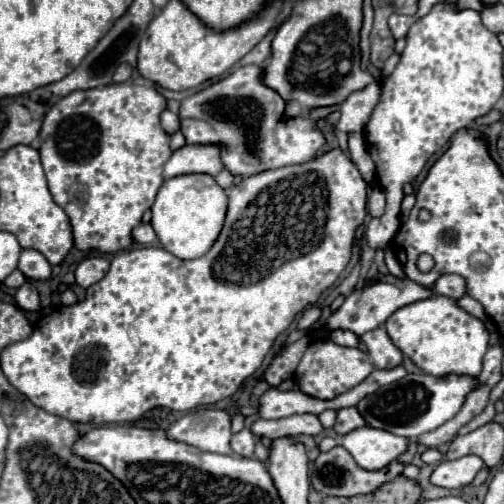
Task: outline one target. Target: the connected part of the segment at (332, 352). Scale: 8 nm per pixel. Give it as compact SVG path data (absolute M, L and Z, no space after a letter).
M319 338L319 340L313 340L309 344L309 348L305 350L305 354L297 366L295 378L297 378L297 384L303 394L319 398L319 400L331 400L335 396L355 388L357 384L361 384L371 372L373 372L373 364L363 350L337 346L329 338Z

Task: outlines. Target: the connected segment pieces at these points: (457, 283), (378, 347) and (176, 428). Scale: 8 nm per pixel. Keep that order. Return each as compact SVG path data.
M441 274L435 282L435 292L447 298L461 298L465 294L465 280L457 274Z
M383 326L361 334L359 340L367 346L375 368L387 370L387 368L395 368L395 366L401 364L403 356L399 352L399 348L395 348L395 344L391 342L391 338L389 338L389 334L385 332Z
M199 408L197 412L187 412L167 428L167 436L177 442L185 442L189 446L197 446L199 450L215 452L215 454L233 454L229 440L231 440L231 416L225 410L211 410Z

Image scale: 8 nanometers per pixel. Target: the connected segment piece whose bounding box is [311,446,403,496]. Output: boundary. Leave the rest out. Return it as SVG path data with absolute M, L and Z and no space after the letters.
M335 446L329 452L321 452L319 458L313 462L311 484L317 492L327 494L327 496L355 496L355 494L373 492L375 488L379 488L379 484L385 484L387 480L393 480L401 472L403 472L403 464L399 464L399 462L391 462L391 472L385 472L385 470L367 472L367 470L363 470L355 464L353 456L343 446Z

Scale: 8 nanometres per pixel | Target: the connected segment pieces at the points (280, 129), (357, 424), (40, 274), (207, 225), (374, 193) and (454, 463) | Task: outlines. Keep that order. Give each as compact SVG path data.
M241 66L227 78L181 102L181 132L187 144L219 146L223 166L233 176L255 176L265 170L315 160L317 150L325 146L323 130L305 116L283 120L285 108L287 102L265 84L261 66Z
M343 408L337 412L337 422L333 426L333 430L343 436L355 428L361 428L363 424L363 416L359 416L359 412L355 412L355 408Z
M23 250L19 258L19 270L29 278L29 280L47 280L51 276L51 264L47 258L37 252L37 250Z
M175 176L165 180L159 188L151 212L151 224L163 248L177 258L193 260L207 254L219 236L227 212L227 192L215 182L213 176Z
M379 186L371 188L369 200L367 200L367 208L369 208L371 216L381 216L385 212L385 196L383 196L383 190Z
M463 456L459 460L445 460L433 470L431 484L443 486L443 488L463 488L471 484L471 480L481 468L483 468L483 460L479 460L479 456Z

